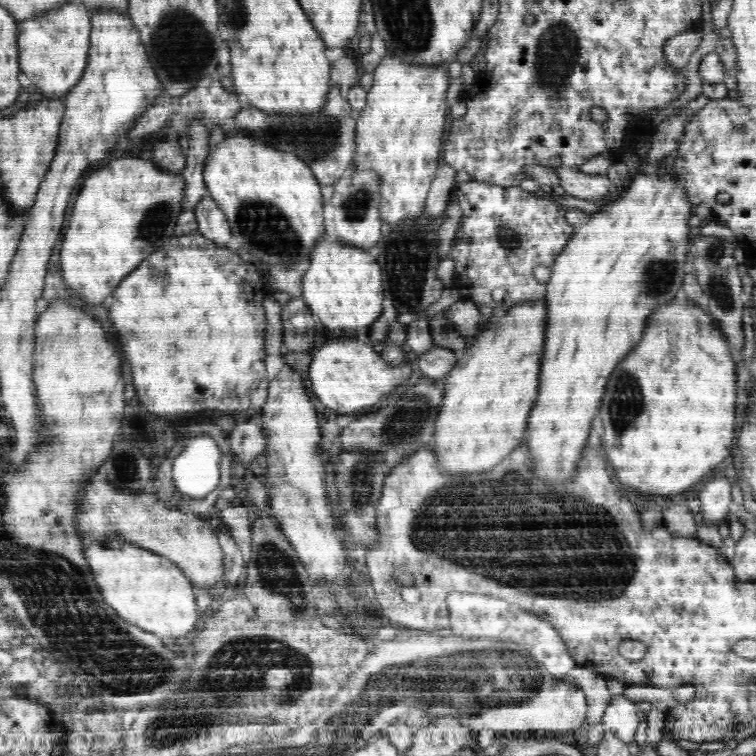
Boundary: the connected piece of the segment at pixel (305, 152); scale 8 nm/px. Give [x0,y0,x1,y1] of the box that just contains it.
[235,81,357,186]

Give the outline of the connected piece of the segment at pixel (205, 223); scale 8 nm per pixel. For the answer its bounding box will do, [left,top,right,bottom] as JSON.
[195,194,232,247]

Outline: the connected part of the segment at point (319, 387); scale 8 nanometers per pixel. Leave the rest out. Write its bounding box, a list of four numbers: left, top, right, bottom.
[307,338,412,414]

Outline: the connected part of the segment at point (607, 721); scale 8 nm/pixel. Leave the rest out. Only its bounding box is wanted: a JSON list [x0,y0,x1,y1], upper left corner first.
[601,695,640,743]

